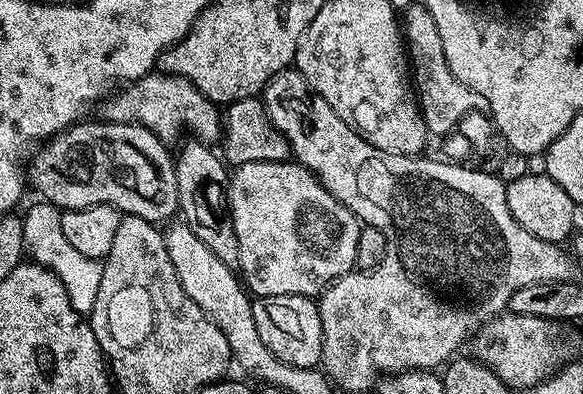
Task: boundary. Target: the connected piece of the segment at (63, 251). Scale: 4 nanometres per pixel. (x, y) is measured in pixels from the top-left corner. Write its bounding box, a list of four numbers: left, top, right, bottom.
[21,200,102,316]

